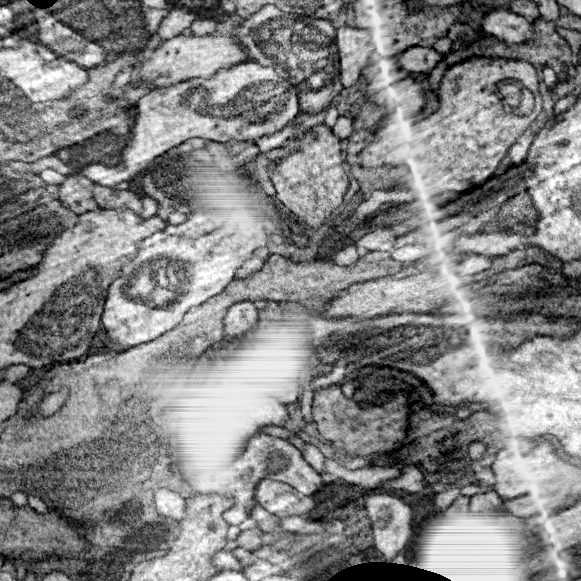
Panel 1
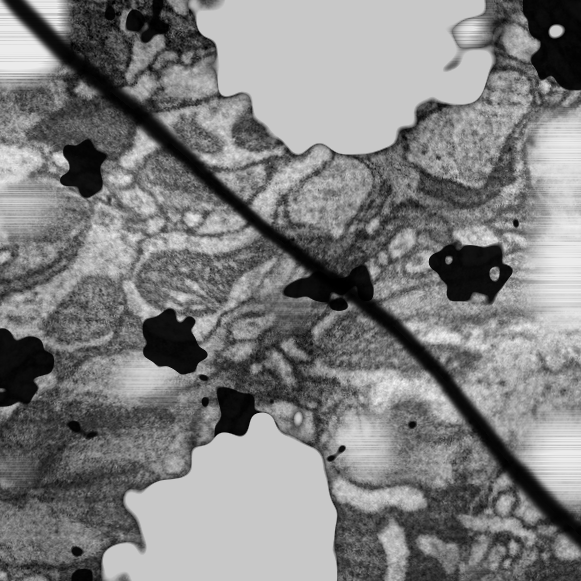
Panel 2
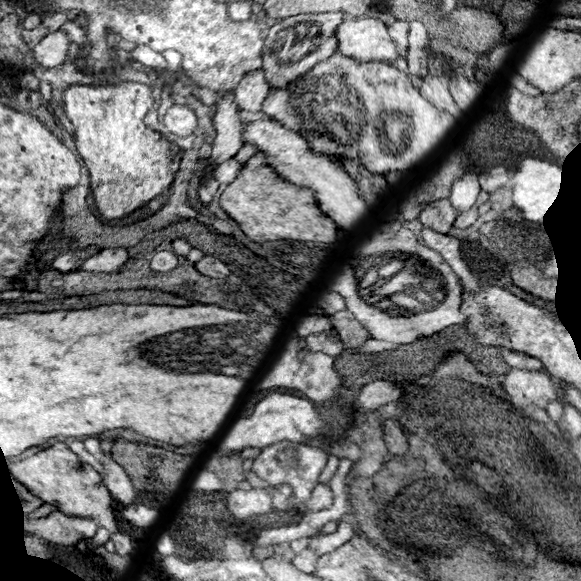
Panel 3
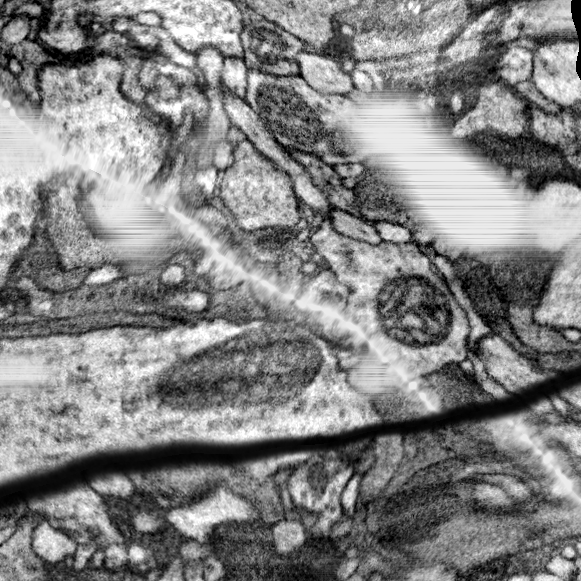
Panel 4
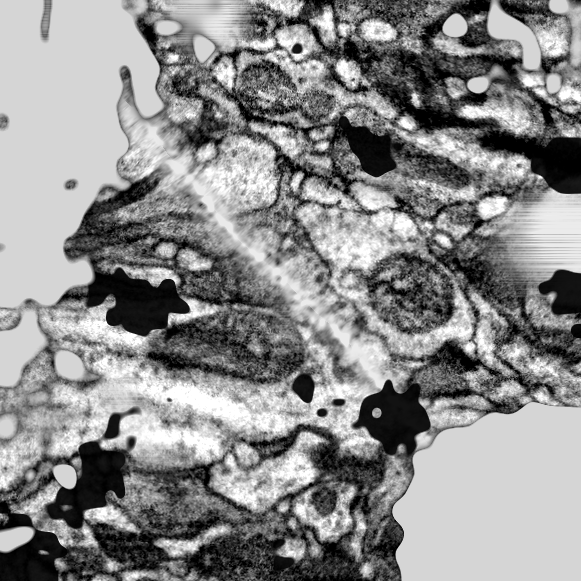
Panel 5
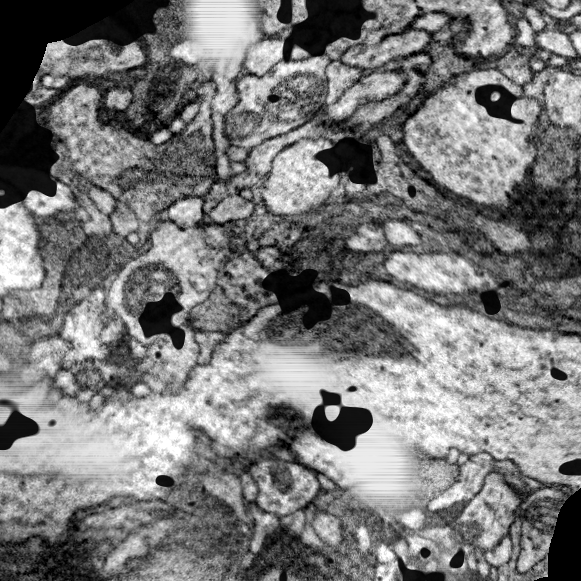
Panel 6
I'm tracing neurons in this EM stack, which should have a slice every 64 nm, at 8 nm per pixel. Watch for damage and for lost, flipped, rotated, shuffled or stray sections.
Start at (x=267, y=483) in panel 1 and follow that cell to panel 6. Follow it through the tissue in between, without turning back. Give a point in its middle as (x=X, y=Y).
(x=327, y=528)

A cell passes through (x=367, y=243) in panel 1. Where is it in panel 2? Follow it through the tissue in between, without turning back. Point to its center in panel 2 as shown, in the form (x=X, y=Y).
(x=402, y=243)

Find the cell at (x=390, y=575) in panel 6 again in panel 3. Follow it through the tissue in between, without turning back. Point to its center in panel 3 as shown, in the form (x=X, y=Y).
(x=165, y=546)

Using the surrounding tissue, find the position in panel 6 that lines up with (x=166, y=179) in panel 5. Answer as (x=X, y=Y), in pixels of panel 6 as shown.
(x=398, y=161)

